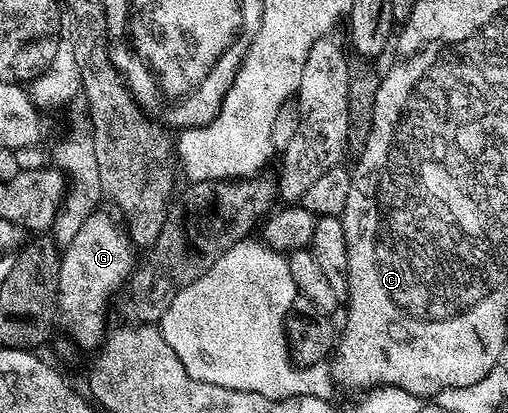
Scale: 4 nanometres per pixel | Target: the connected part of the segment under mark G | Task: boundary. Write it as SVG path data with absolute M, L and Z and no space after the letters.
M109 210L106 211L93 211L77 231L72 243L61 248L58 282L60 327L67 331L65 334L70 342L86 351L101 345L106 335L106 306L109 303L111 306L116 292L129 279L136 266L136 248L125 226Z

